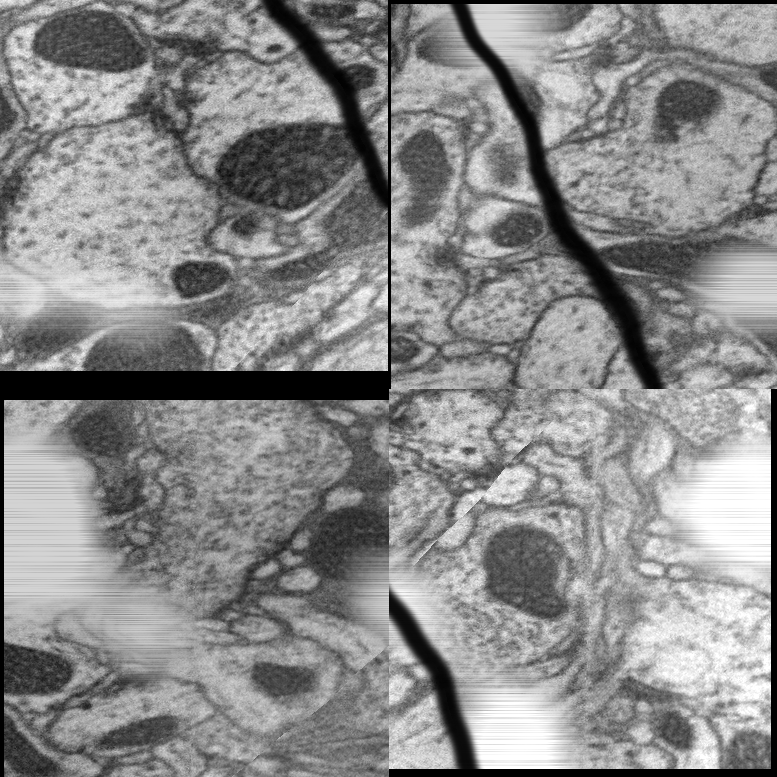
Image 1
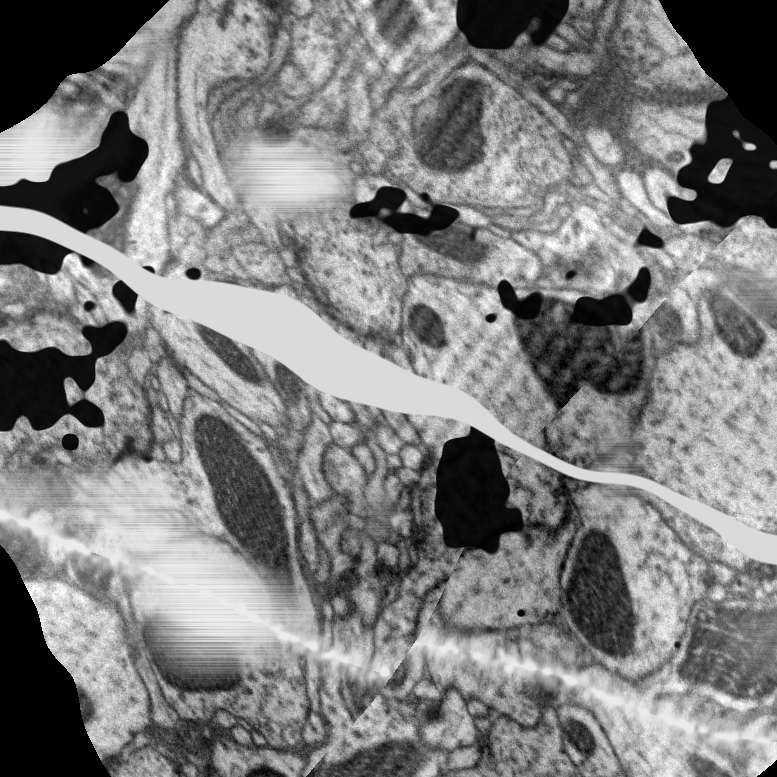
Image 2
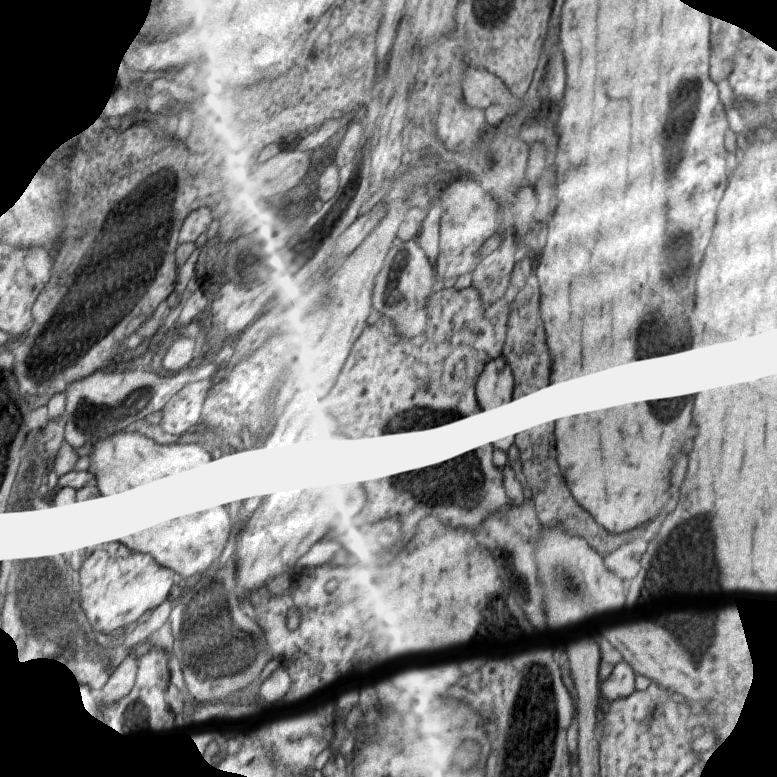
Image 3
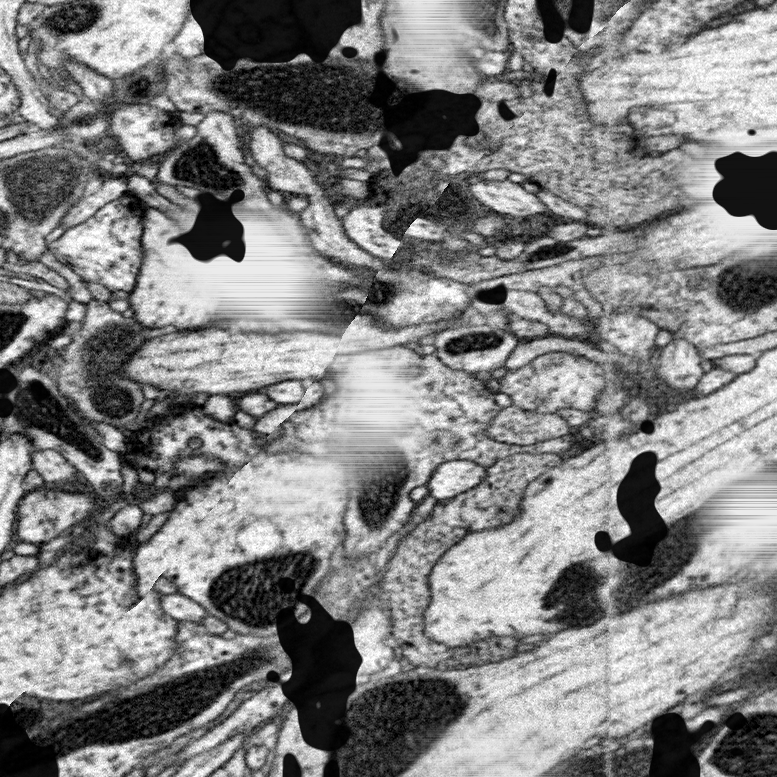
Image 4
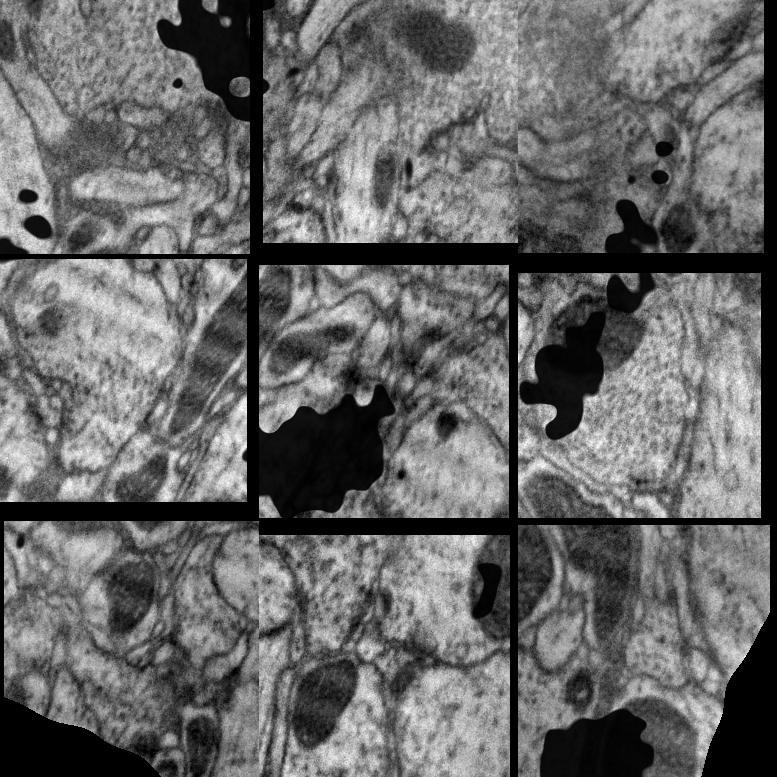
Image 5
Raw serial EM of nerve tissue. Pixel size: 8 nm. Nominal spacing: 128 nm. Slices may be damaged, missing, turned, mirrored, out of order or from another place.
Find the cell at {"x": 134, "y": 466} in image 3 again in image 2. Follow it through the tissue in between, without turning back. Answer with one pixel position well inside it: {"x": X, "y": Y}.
{"x": 519, "y": 574}

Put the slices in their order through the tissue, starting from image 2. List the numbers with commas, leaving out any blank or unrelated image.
2, 1, 5, 4, 3

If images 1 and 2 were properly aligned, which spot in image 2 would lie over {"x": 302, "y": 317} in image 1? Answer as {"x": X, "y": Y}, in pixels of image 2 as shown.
{"x": 745, "y": 230}

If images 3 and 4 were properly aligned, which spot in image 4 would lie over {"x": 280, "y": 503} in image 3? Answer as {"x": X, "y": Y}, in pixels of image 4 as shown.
{"x": 251, "y": 340}

